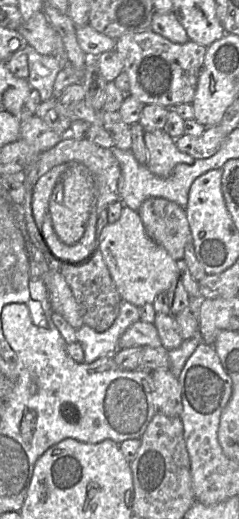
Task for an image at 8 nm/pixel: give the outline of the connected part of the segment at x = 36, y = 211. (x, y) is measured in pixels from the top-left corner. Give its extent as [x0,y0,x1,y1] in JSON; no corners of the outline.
[32,161,78,228]

